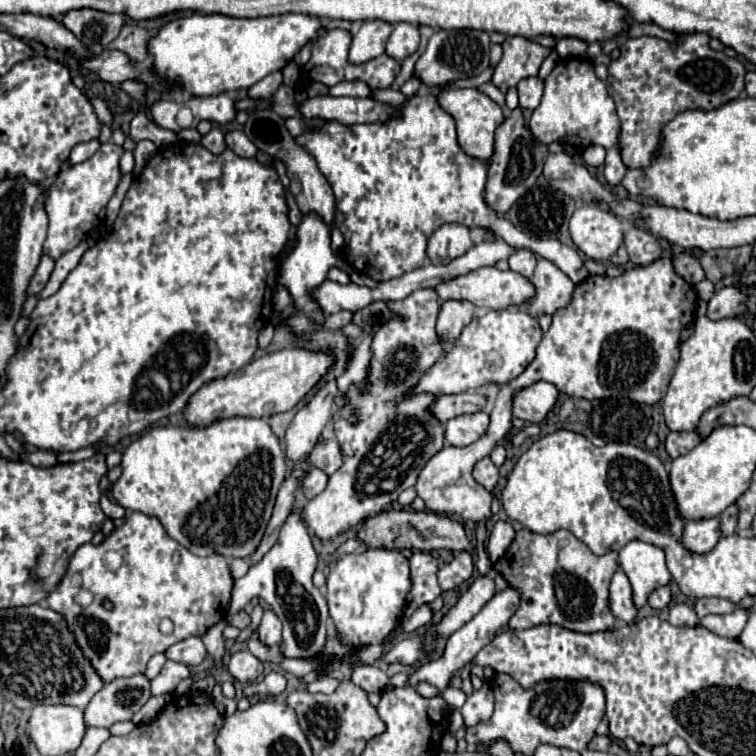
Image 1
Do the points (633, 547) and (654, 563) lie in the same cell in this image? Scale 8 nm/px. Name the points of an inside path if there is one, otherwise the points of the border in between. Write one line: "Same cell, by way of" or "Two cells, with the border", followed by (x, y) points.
Same cell, by way of (648, 553)

